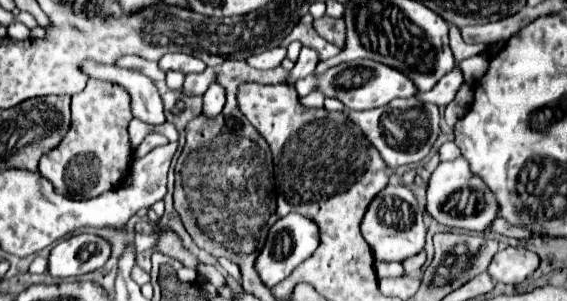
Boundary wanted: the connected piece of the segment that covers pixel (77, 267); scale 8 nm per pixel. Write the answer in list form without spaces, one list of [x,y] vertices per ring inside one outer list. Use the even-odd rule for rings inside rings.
[[[74,235],[66,241],[60,241],[52,253],[48,271],[54,277],[78,277],[90,271],[104,267],[112,251],[110,241],[98,235]]]

